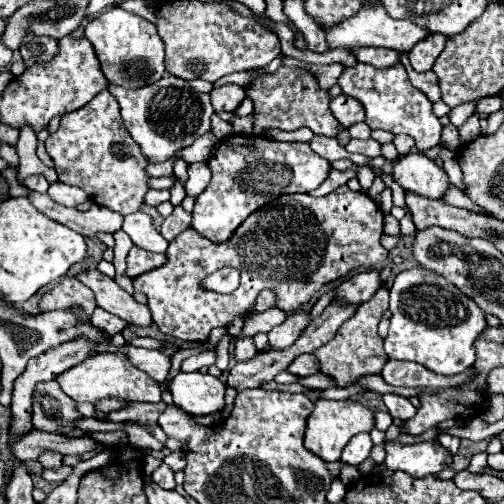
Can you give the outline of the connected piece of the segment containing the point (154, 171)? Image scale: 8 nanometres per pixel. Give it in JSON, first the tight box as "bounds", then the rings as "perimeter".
{"bounds":[146,156,174,176],"perimeter":[[[174,156],[166,162],[166,164],[160,164],[160,166],[154,166],[154,164],[150,164],[150,168],[146,166],[146,174],[148,176],[168,176],[168,174],[172,174],[172,162],[174,162]]]}

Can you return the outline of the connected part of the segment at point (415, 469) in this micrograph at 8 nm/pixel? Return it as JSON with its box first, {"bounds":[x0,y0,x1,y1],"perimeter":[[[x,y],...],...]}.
{"bounds":[386,442,452,476],"perimeter":[[[386,442],[386,468],[388,470],[402,470],[410,476],[434,476],[452,464],[452,456],[438,444],[438,450],[432,442],[418,442],[418,444],[400,444],[400,442]]]}

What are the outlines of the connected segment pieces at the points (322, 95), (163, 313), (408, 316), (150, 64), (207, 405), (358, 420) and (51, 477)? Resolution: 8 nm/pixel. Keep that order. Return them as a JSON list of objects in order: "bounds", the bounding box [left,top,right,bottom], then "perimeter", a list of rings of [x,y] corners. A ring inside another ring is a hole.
[{"bounds":[246,68,338,136],"perimeter":[[[278,68],[274,74],[266,76],[266,80],[258,80],[258,84],[252,84],[246,88],[246,94],[254,100],[256,110],[256,122],[254,122],[254,134],[262,134],[262,130],[280,128],[280,130],[298,130],[302,126],[308,126],[314,134],[324,136],[336,136],[338,134],[338,122],[334,122],[334,116],[328,108],[328,92],[320,90],[316,80],[294,80],[292,68]]]},{"bounds":[134,184,388,342],"perimeter":[[[346,184],[322,198],[314,198],[308,194],[284,194],[254,212],[254,216],[246,218],[240,224],[238,232],[234,232],[234,236],[222,244],[214,244],[198,234],[194,228],[186,228],[170,242],[166,250],[166,264],[136,276],[134,290],[142,292],[148,298],[148,308],[162,334],[190,342],[206,342],[212,328],[226,328],[236,318],[248,316],[256,304],[258,294],[264,288],[276,294],[276,308],[284,310],[286,314],[294,314],[304,304],[308,304],[322,286],[338,278],[346,278],[350,272],[360,268],[370,270],[384,266],[388,260],[388,250],[380,244],[380,236],[384,232],[382,226],[384,214],[378,204],[364,192],[352,192]],[[224,266],[240,270],[240,286],[230,294],[218,294],[202,288],[202,280]]]},{"bounds":[384,266,486,376],"perimeter":[[[418,266],[400,272],[390,288],[390,312],[390,330],[384,340],[388,358],[412,360],[444,376],[460,374],[474,364],[472,344],[486,328],[484,312],[436,272],[426,272]]]},{"bounds":[86,8,166,90],"perimeter":[[[122,8],[106,10],[88,22],[86,38],[92,42],[94,52],[100,60],[100,68],[110,84],[118,84],[128,90],[144,88],[166,74],[164,48],[156,26],[132,12],[126,12]]]},{"bounds":[170,372,226,416],"perimeter":[[[178,372],[170,382],[174,404],[194,416],[206,416],[224,408],[226,386],[218,378],[200,372]]]},{"bounds":[304,400,374,462],"perimeter":[[[316,400],[314,404],[314,412],[308,418],[306,424],[306,434],[304,434],[304,446],[320,456],[324,462],[336,462],[340,460],[340,454],[344,450],[344,446],[348,444],[348,440],[358,434],[358,432],[370,432],[374,428],[374,412],[364,408],[358,402],[350,402],[350,400]]]},{"bounds":[42,466,72,482],"perimeter":[[[62,466],[62,468],[58,468],[58,470],[44,470],[42,472],[42,478],[44,480],[48,480],[48,482],[64,482],[70,474],[72,474],[72,466]]]}]

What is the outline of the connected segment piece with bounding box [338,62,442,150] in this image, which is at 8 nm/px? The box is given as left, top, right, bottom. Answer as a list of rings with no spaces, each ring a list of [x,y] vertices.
[[[354,64],[352,68],[344,68],[342,76],[338,78],[338,84],[342,88],[342,94],[356,98],[364,110],[366,110],[366,124],[372,130],[386,130],[392,134],[408,134],[416,140],[416,146],[420,150],[432,148],[440,144],[440,132],[442,124],[438,116],[432,112],[432,102],[426,94],[422,94],[418,88],[414,88],[408,80],[408,74],[402,64],[396,64],[394,68],[374,68],[370,64]]]

